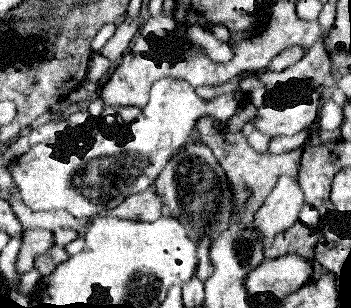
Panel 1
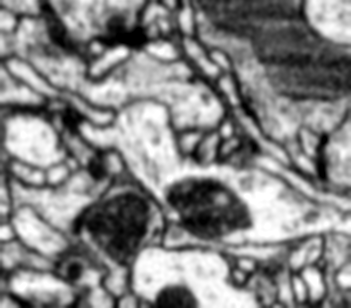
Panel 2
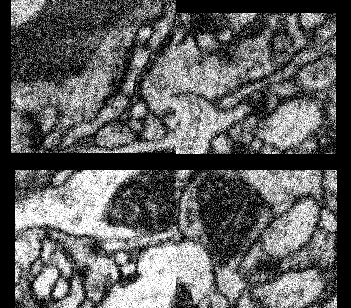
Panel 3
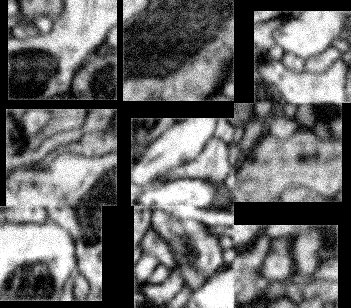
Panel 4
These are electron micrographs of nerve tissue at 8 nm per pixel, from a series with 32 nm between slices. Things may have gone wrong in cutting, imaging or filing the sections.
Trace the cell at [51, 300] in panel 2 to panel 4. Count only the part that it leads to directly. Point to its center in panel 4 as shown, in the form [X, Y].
[178, 202]

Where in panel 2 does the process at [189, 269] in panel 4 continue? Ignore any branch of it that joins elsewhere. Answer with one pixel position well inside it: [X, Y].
[266, 293]

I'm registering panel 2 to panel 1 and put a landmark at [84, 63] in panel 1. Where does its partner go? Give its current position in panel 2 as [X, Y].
[241, 87]

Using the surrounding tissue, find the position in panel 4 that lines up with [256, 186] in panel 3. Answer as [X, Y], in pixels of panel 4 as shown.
[278, 87]

